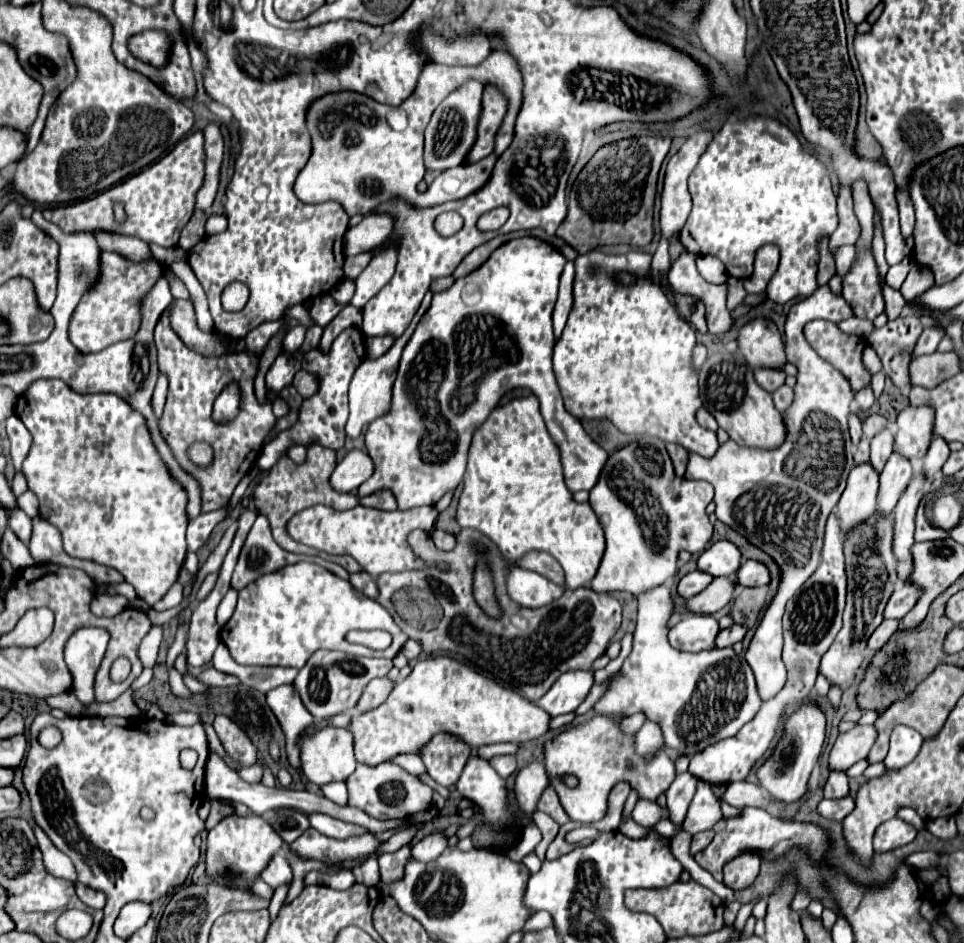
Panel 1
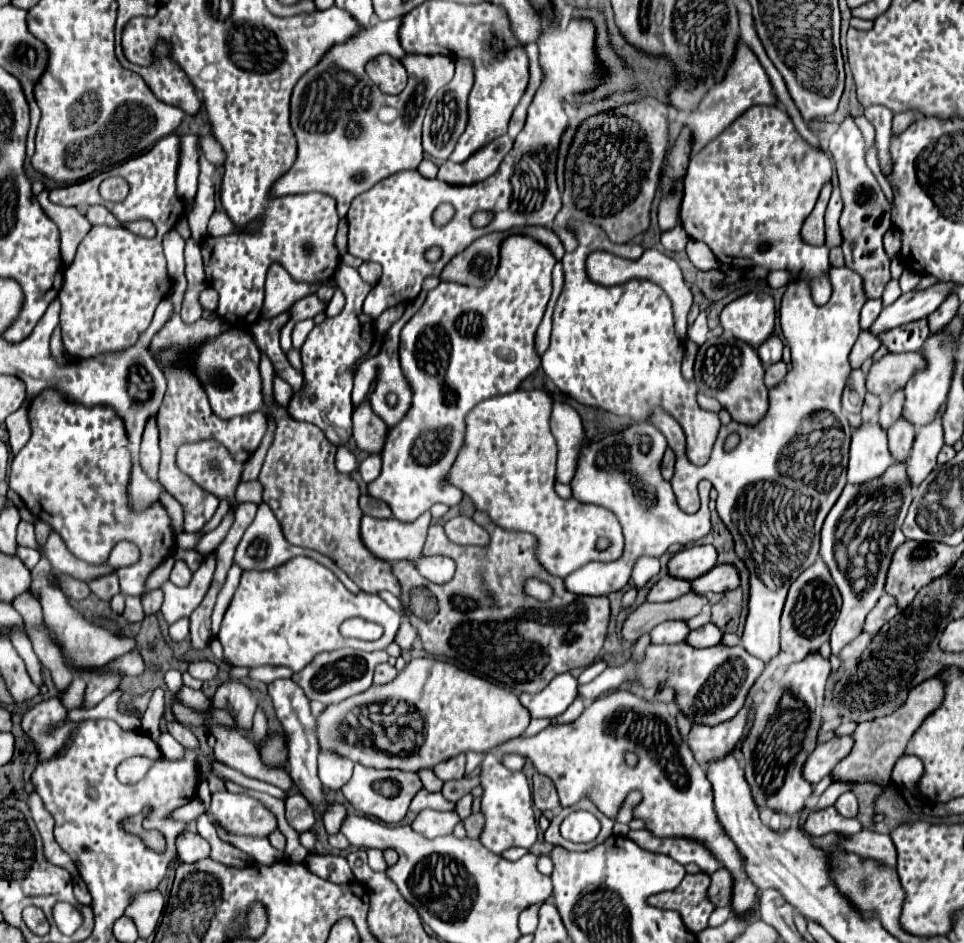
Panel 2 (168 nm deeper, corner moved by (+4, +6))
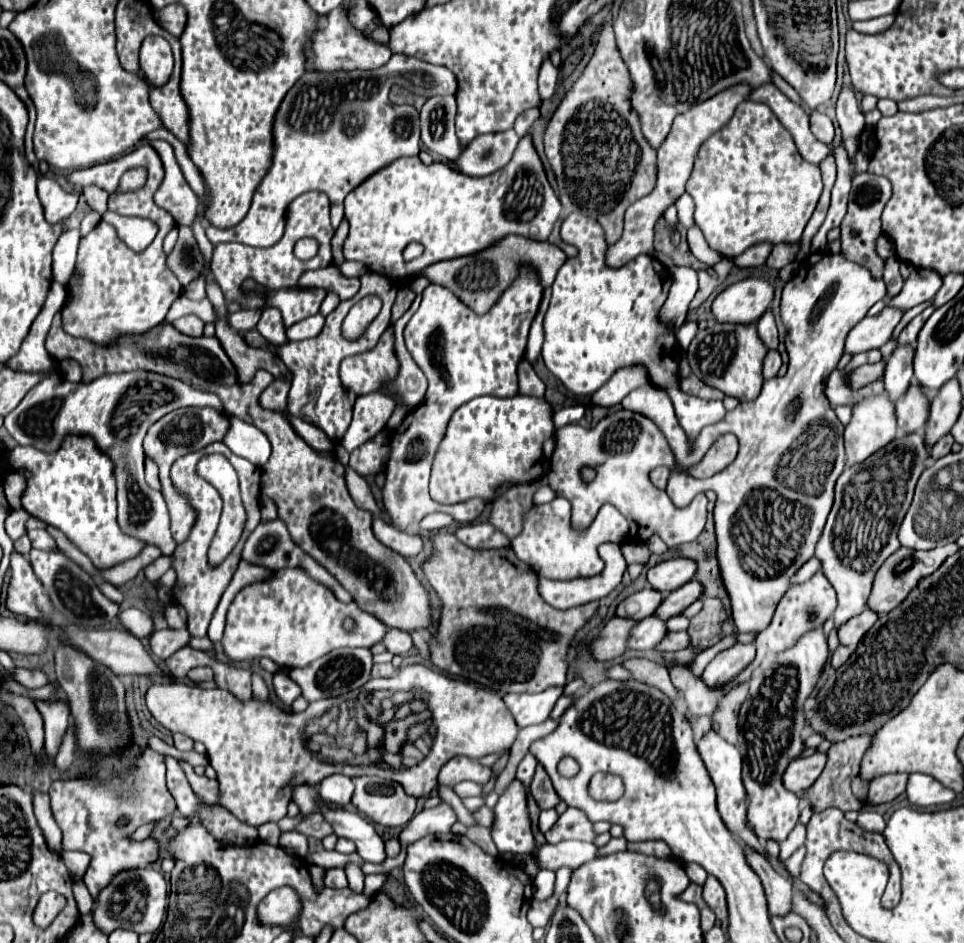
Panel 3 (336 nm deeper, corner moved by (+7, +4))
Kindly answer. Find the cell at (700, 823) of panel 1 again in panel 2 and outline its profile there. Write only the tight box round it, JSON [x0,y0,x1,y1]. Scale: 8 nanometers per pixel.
[496,690,758,914]

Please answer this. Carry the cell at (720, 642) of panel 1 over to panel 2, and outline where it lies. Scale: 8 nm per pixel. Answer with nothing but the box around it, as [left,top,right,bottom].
[686,624,724,648]

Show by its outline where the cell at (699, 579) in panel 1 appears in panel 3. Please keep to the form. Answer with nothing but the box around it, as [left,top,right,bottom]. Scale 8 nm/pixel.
[615,586,663,620]

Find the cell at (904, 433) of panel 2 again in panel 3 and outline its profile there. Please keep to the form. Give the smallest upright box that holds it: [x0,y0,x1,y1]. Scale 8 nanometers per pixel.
[897,384,931,432]

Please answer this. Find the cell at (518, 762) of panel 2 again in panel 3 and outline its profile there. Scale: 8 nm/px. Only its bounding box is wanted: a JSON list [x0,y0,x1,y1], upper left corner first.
[517,754,537,796]

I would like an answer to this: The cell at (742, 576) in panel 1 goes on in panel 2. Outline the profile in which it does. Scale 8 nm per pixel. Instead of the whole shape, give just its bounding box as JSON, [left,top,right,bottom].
[692,564,740,594]

